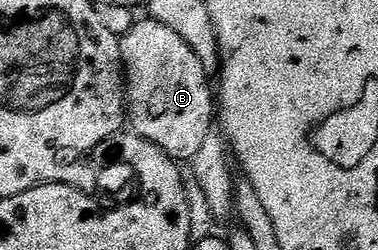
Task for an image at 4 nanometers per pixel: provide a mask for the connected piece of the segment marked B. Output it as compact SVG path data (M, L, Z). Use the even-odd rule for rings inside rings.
M145 17L134 22L127 34L120 36L121 65L127 104L127 123L132 134L151 141L163 153L178 161L192 161L199 152L206 150L209 130L215 127L215 91L207 80L207 72L201 68L195 53L167 25Z

